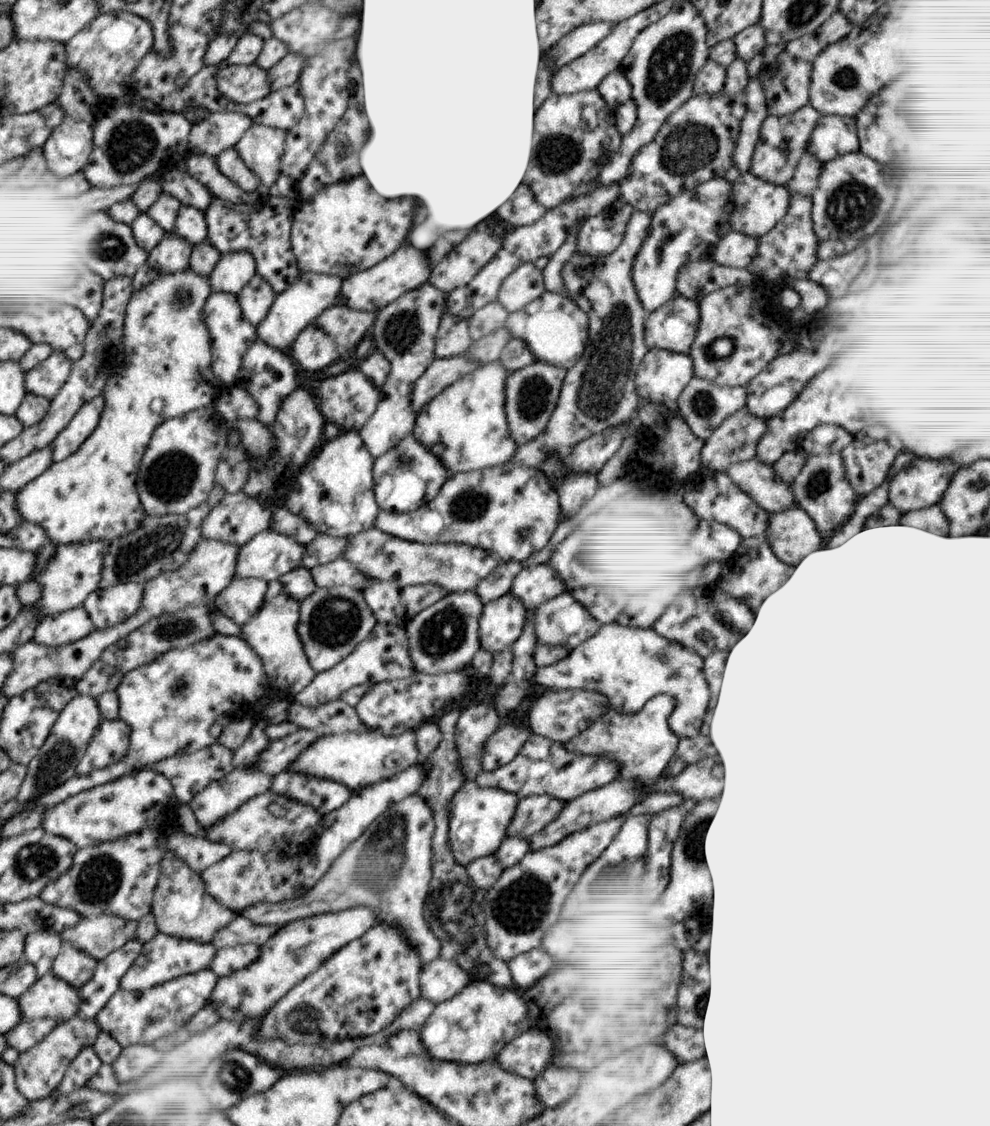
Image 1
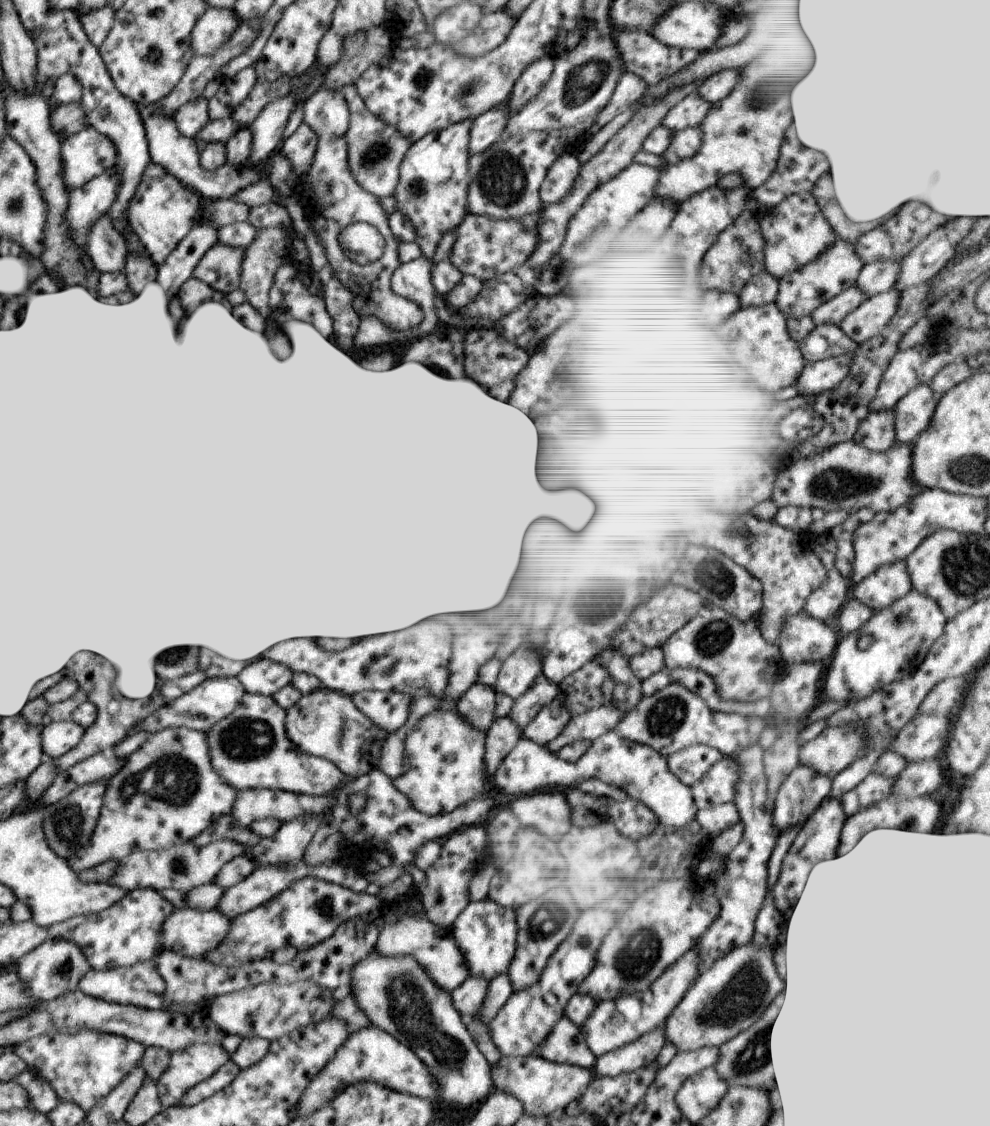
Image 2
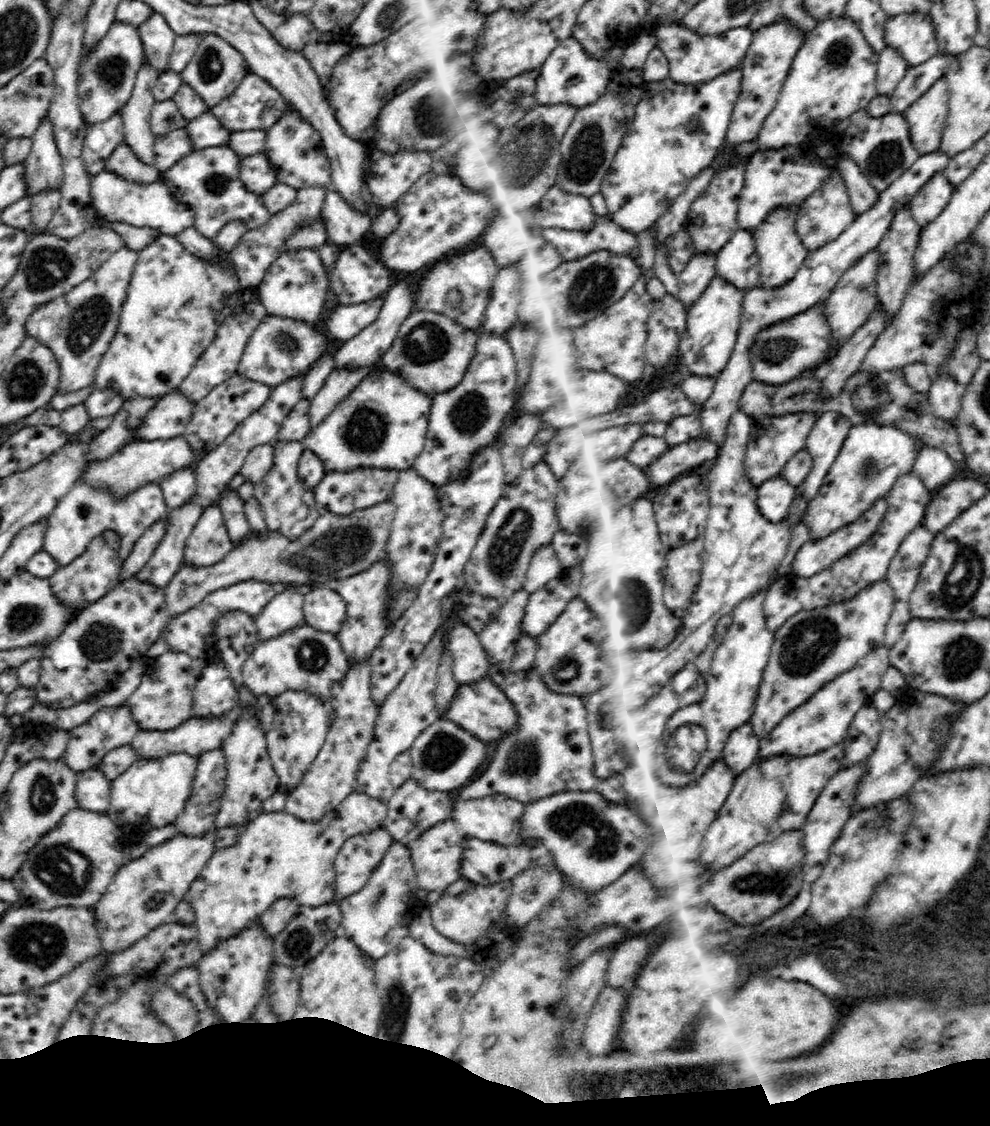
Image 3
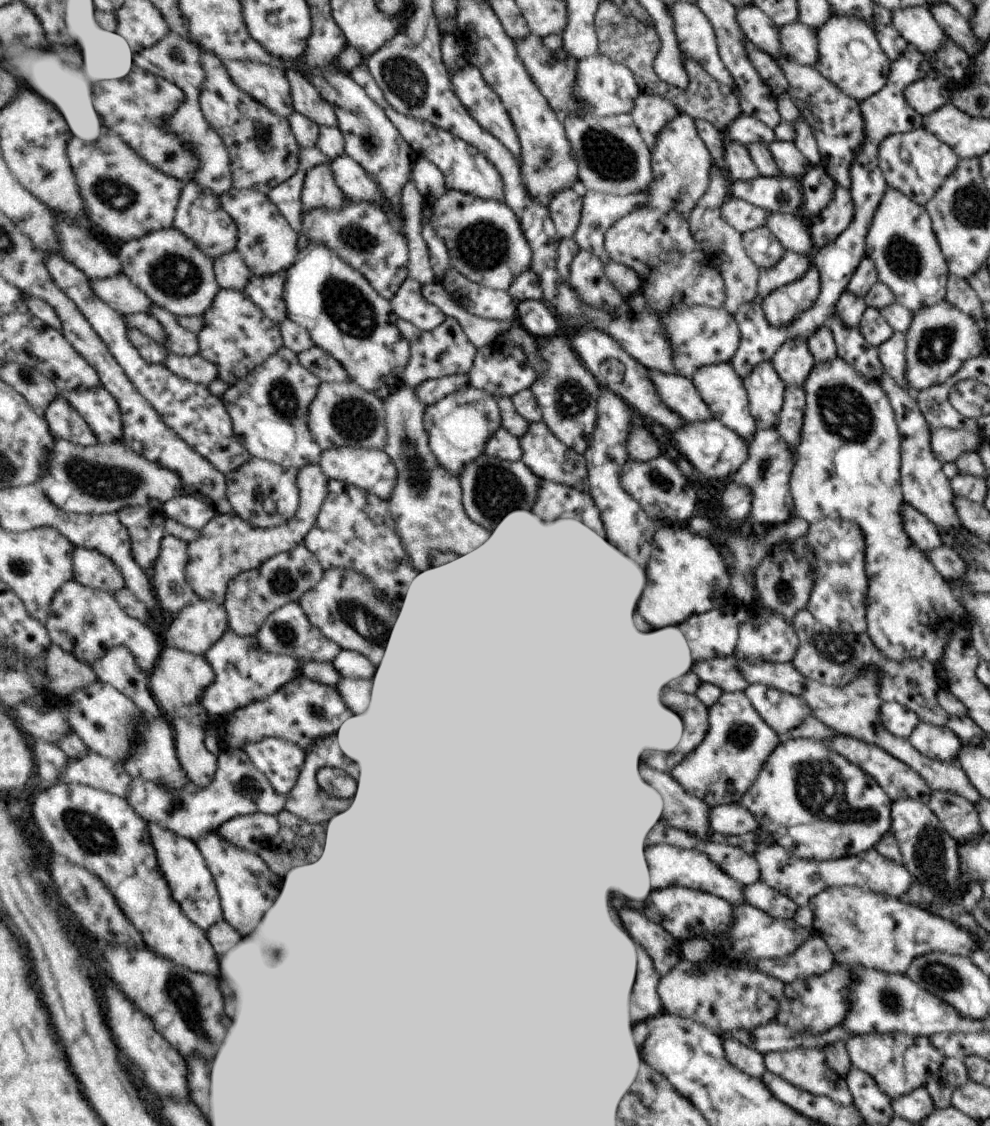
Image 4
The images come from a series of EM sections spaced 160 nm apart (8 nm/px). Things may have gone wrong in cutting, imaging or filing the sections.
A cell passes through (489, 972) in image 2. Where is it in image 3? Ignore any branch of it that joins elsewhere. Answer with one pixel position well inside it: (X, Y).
(774, 498)

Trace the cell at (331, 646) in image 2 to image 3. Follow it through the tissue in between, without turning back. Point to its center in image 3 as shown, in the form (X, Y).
(471, 416)

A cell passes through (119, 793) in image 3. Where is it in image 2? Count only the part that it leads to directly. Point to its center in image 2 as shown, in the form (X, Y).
(800, 293)

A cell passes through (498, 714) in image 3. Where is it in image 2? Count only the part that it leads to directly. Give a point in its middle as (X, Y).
(802, 640)

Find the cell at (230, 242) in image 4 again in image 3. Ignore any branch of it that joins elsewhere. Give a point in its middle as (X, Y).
(93, 791)

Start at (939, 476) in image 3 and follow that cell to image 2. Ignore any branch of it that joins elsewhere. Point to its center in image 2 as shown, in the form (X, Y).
(565, 1045)

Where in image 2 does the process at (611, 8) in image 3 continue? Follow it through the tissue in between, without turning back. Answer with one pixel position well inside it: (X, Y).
(59, 739)

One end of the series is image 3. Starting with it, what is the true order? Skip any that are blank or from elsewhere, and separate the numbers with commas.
3, 1, 4, 2

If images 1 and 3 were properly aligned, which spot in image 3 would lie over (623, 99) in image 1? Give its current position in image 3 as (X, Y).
(62, 567)

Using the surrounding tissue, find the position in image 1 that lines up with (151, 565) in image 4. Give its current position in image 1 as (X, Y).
(862, 496)

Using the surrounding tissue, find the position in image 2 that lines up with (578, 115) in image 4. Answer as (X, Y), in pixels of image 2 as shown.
(411, 115)

